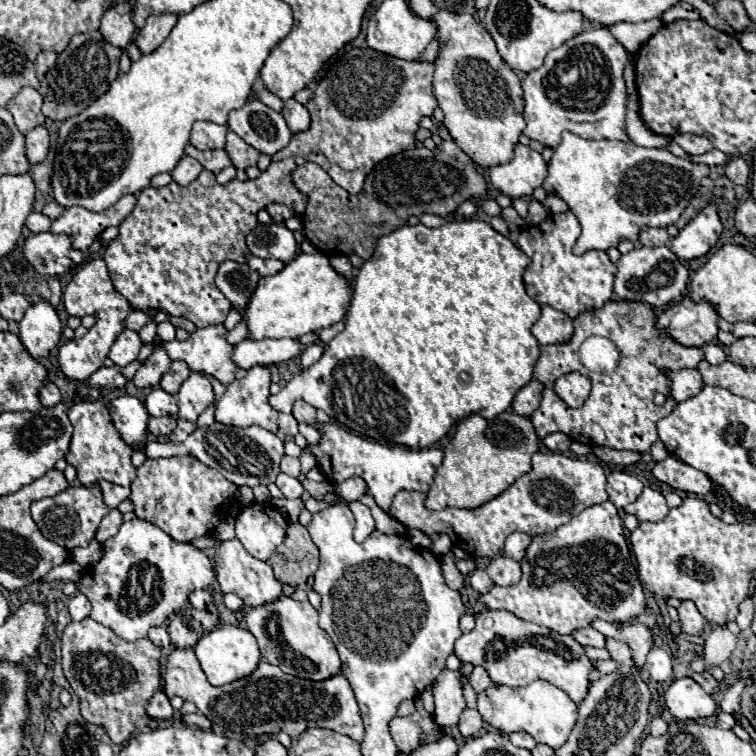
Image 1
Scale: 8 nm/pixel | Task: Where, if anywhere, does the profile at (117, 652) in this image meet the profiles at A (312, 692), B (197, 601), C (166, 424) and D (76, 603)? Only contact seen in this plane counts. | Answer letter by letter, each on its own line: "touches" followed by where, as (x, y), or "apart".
A: touches (161, 672)
B: apart
C: apart
D: touches (80, 620)

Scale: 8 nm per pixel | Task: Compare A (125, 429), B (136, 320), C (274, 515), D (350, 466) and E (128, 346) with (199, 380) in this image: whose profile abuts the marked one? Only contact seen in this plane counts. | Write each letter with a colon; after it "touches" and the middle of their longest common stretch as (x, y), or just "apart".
A: apart
B: apart
C: apart
D: apart
E: apart

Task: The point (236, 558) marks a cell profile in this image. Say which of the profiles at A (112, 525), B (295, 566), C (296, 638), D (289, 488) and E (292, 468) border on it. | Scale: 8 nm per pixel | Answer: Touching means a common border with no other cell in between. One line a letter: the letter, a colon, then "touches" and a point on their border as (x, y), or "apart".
A: apart
B: touches (274, 573)
C: touches (265, 603)
D: apart
E: apart

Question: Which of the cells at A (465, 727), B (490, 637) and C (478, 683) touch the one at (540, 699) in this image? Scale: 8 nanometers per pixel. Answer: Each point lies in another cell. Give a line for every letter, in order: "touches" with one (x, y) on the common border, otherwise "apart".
A: touches (480, 714)
B: touches (543, 680)
C: touches (485, 689)

